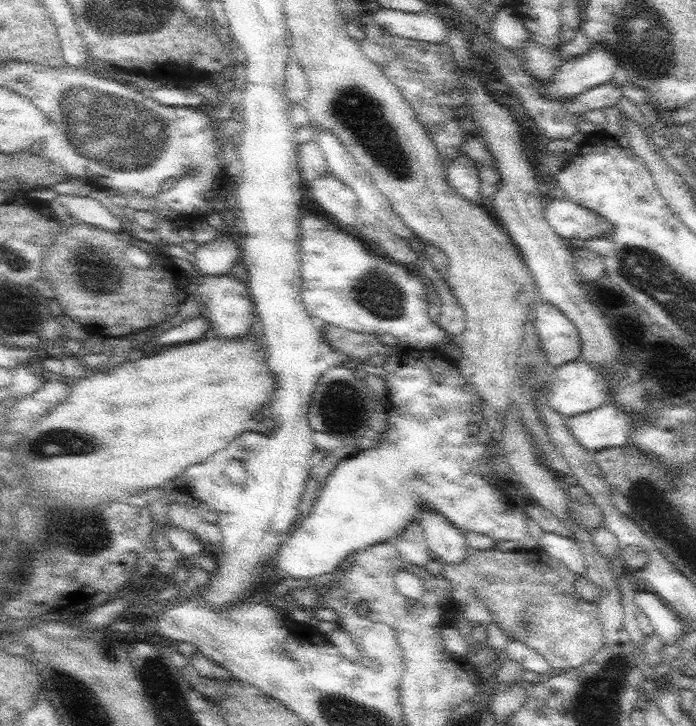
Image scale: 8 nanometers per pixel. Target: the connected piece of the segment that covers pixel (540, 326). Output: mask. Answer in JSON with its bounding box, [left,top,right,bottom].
[534,302,581,371]

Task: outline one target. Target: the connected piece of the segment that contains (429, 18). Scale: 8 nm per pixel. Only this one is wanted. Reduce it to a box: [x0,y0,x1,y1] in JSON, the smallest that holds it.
[372,8,449,43]

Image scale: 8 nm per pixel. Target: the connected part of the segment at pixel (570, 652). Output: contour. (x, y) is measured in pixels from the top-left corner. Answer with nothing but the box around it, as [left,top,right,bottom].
[442,546,604,676]

